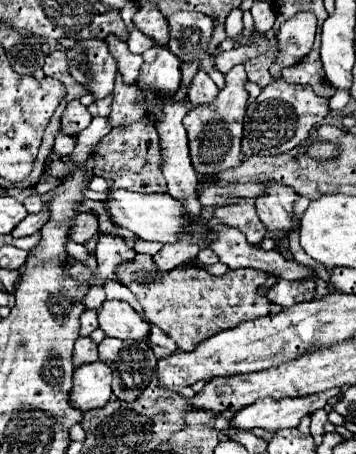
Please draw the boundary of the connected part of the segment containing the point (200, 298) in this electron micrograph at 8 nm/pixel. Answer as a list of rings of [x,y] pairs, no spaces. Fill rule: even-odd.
[[[136,253],[136,257],[132,261],[124,261],[118,271],[116,271],[118,279],[122,285],[126,285],[134,295],[136,299],[140,301],[142,309],[144,309],[144,317],[160,327],[164,333],[168,333],[178,349],[182,351],[192,351],[200,341],[224,331],[224,329],[232,329],[236,325],[240,325],[242,321],[250,321],[250,319],[256,319],[256,317],[264,317],[270,313],[270,301],[266,297],[260,297],[256,291],[258,287],[262,287],[266,283],[266,273],[264,271],[258,271],[258,269],[236,269],[236,271],[228,271],[226,275],[222,277],[216,277],[216,275],[210,275],[206,269],[202,267],[196,267],[196,265],[180,265],[172,271],[166,271],[166,273],[160,273],[156,269],[156,263],[152,259],[152,255],[142,255],[142,253]]]

